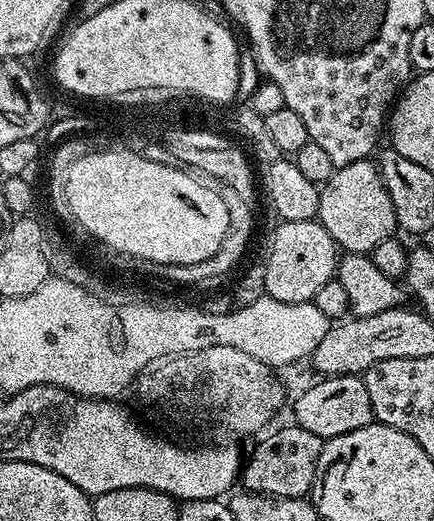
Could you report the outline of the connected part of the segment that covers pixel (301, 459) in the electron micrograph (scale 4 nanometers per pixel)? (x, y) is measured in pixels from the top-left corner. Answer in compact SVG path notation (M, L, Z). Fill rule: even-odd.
M294 424L274 430L263 436L268 438L260 437L258 439L260 442L252 448L251 455L248 458L246 455L241 466L242 489L252 490L258 494L306 498L311 493L317 460L323 451L324 439L313 436L313 432L305 432L305 428Z

